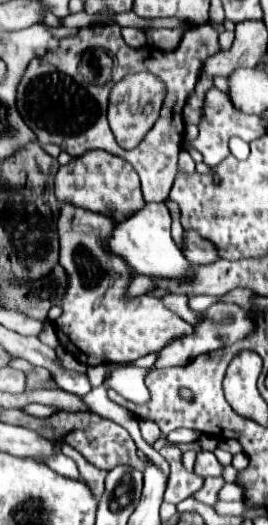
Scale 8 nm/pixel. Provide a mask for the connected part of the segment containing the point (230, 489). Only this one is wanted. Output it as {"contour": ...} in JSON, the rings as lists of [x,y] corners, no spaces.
{"contour":[[[226,483],[224,489],[220,491],[220,499],[222,501],[244,501],[244,491],[242,491],[240,485]]]}

